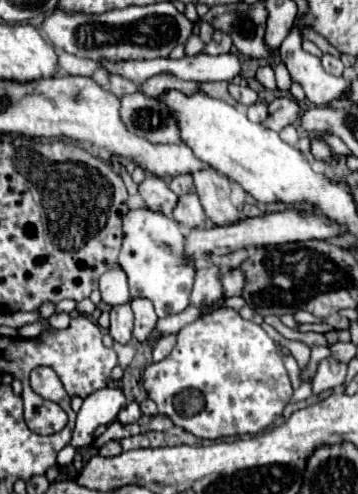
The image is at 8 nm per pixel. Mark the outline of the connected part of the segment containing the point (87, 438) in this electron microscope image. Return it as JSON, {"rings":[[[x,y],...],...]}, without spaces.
{"rings":[[[107,386],[103,390],[89,394],[83,400],[81,410],[77,412],[77,424],[73,430],[71,446],[75,448],[89,446],[93,442],[95,430],[103,424],[111,424],[123,406],[125,406],[125,394],[119,388]]]}

